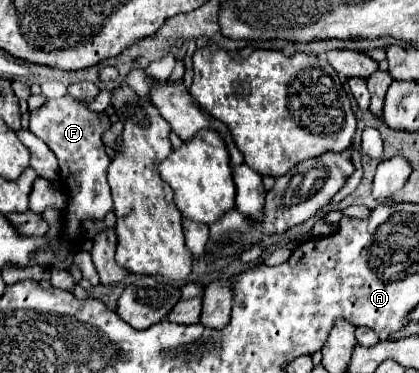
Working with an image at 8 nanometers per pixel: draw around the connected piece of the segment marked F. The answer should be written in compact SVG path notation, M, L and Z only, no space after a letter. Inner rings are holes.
M69 95L59 99L49 99L41 109L31 111L29 131L37 135L41 141L45 141L59 161L61 185L65 185L69 199L63 237L67 239L71 249L77 249L77 245L81 243L81 221L103 219L113 209L113 199L107 183L107 167L111 159L101 141L103 133L109 127L111 123L105 115L89 111L83 103L77 103Z

